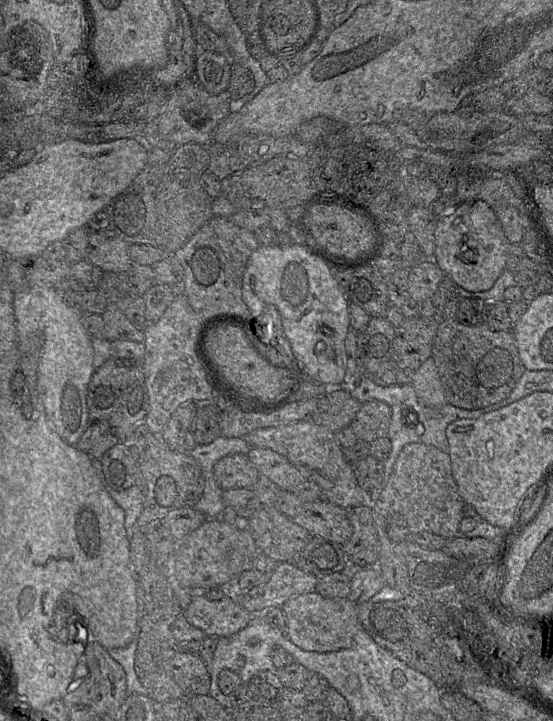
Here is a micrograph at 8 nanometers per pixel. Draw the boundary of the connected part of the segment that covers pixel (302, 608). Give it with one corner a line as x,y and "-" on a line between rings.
312,591
289,599
281,609
286,620
286,636
305,651
324,653
350,648
354,645
354,636
360,630
357,606
348,598
326,598

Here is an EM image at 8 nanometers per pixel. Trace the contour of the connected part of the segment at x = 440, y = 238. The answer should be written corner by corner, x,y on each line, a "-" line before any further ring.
485,201
459,202
452,210
437,218
433,261
457,285
469,292
490,290
506,269
509,241
491,206

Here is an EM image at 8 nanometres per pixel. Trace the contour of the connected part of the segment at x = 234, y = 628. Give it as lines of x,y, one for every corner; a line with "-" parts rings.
195,592
183,611
186,620
207,637
229,637
244,629
254,617
244,609
235,594
215,601
202,592

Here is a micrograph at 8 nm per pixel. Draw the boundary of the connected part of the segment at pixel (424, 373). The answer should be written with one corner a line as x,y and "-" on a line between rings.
432,356
414,371
412,386
418,399
428,407
440,407
448,403

